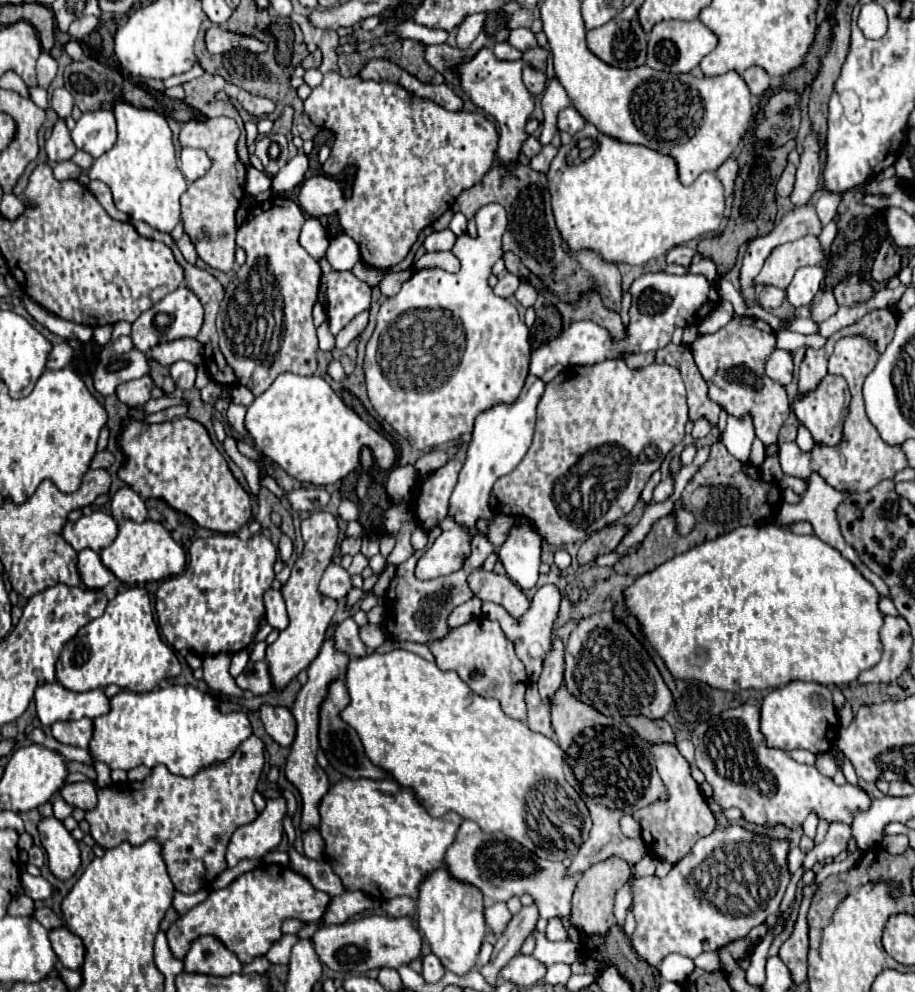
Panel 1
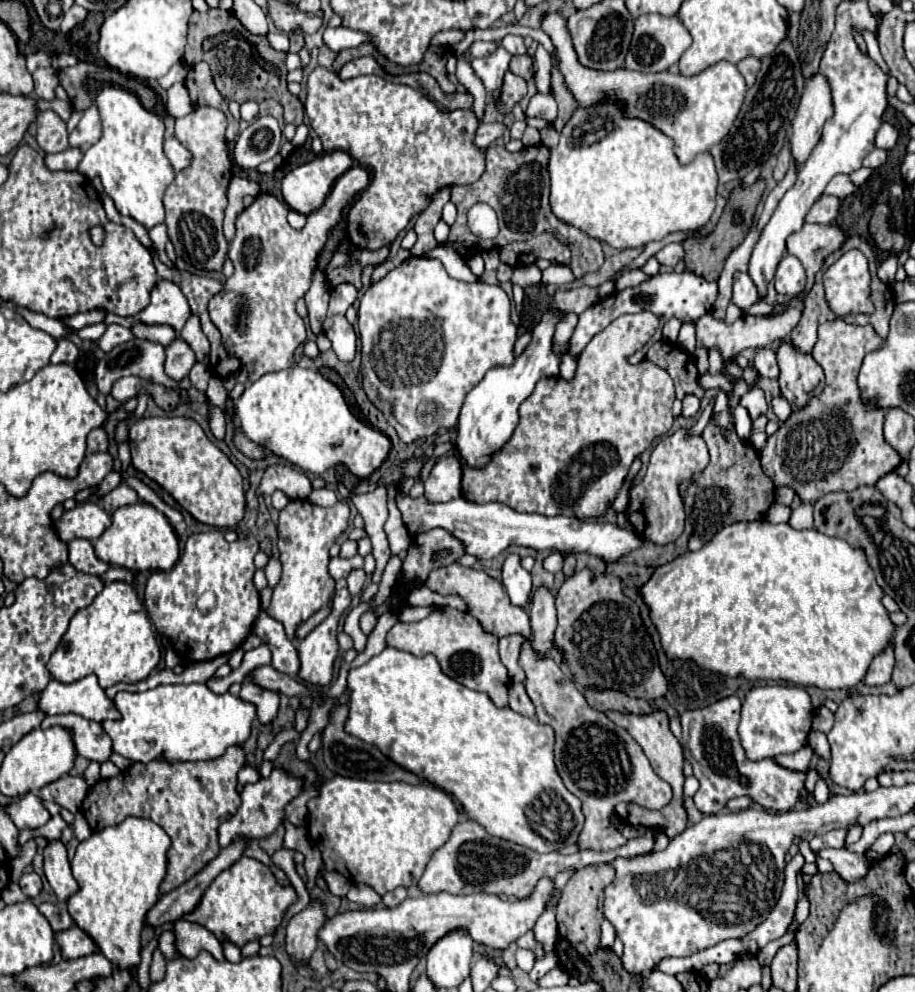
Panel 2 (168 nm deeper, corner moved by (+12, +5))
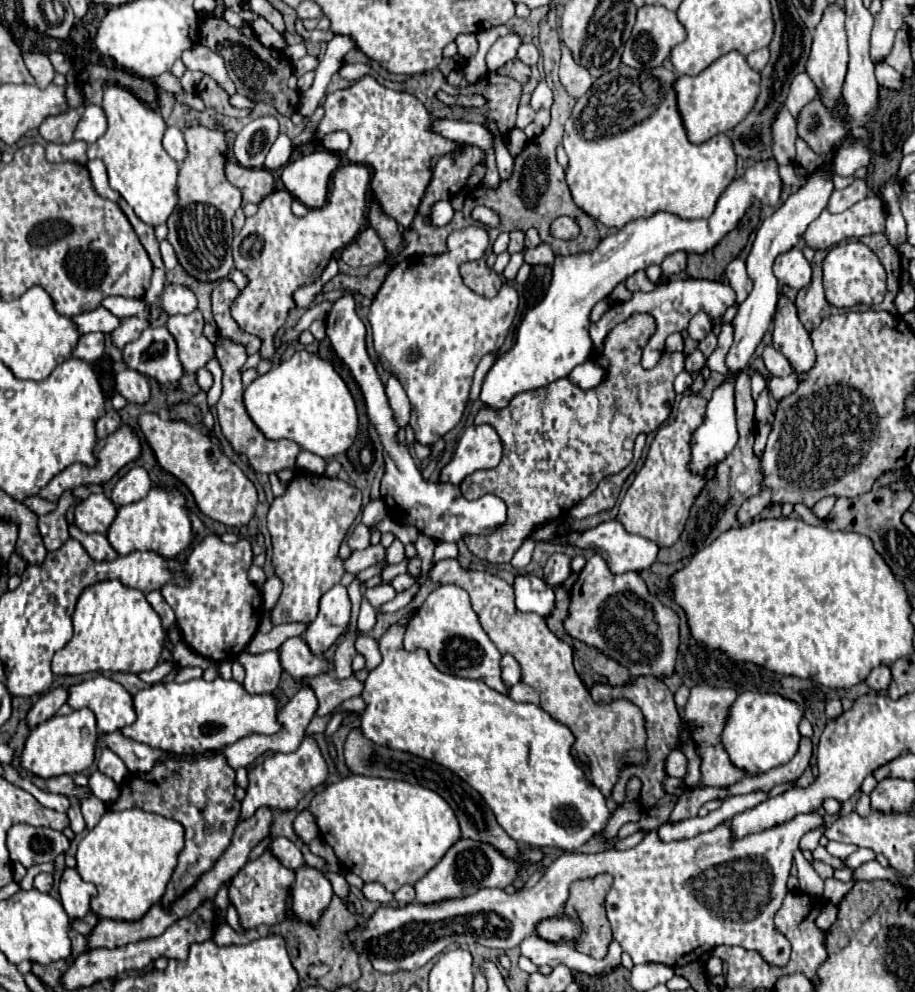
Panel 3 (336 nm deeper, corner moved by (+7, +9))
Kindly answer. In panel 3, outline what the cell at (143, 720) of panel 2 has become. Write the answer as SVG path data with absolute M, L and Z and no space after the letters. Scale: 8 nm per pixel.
M216 677L214 681L192 679L186 683L162 681L134 695L138 719L122 733L134 741L176 753L196 753L222 749L248 735L274 735L282 729L278 723L280 699L272 693L250 695L242 683Z

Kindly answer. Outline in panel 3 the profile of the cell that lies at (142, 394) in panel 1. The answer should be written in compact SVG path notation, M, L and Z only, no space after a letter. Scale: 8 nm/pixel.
M124 369L116 375L116 389L122 397L126 397L130 403L142 405L150 399L150 383L148 377L142 373L136 373L134 369Z

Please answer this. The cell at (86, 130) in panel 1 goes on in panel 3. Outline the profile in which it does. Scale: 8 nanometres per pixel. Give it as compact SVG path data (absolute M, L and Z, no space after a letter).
M86 105L86 111L74 131L74 139L82 139L86 143L94 143L106 133L106 117L102 107Z

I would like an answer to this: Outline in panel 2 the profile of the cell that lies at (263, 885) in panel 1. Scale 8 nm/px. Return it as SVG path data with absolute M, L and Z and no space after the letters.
M241 857L229 869L221 871L215 877L215 881L203 893L199 905L191 913L183 915L183 921L191 921L207 927L211 933L215 933L215 937L221 943L225 943L227 939L233 945L243 947L245 943L257 941L263 935L275 931L283 919L285 909L295 901L297 901L297 891L291 883L281 885L275 873L271 871L271 867L263 865L257 859Z

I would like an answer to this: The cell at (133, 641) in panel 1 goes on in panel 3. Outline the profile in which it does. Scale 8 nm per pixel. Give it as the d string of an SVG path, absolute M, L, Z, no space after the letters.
M100 581L82 591L74 615L74 637L56 651L52 671L56 675L84 675L94 671L140 673L158 665L164 647L164 627L158 613L138 589L130 589L120 581Z

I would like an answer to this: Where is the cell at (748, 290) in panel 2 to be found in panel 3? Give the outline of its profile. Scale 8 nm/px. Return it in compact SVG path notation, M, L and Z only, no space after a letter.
M734 259L726 267L726 277L728 277L730 287L736 291L738 303L742 303L748 297L748 293L752 291L752 281L750 281L750 277L746 273L746 263L742 259Z

